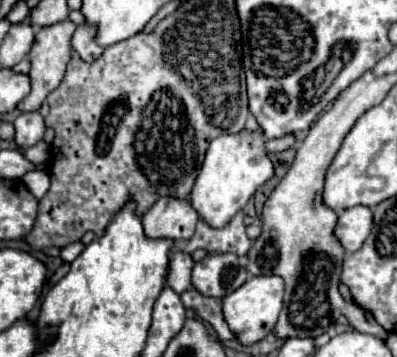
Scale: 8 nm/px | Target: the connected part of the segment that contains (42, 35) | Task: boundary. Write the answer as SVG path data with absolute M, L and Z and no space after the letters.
M60 21L60 23L54 23L54 25L48 25L48 27L42 27L36 35L34 35L34 45L28 53L30 57L30 93L22 99L22 103L18 103L18 109L20 111L38 111L42 101L46 99L46 95L50 91L54 91L60 81L64 79L64 71L66 71L66 65L68 61L72 59L72 47L70 47L70 39L72 39L72 33L74 33L76 25L72 21Z

